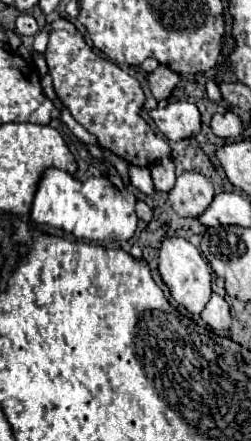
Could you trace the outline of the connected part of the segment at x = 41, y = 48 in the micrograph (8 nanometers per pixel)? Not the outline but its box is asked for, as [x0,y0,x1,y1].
[33,23,51,55]

